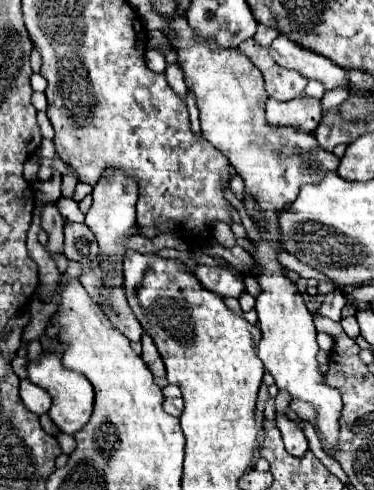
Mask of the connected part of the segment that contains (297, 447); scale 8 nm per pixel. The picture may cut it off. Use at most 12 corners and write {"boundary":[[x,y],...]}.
{"boundary":[[277,416],[285,448],[301,458],[309,450],[305,434],[289,418]]}

